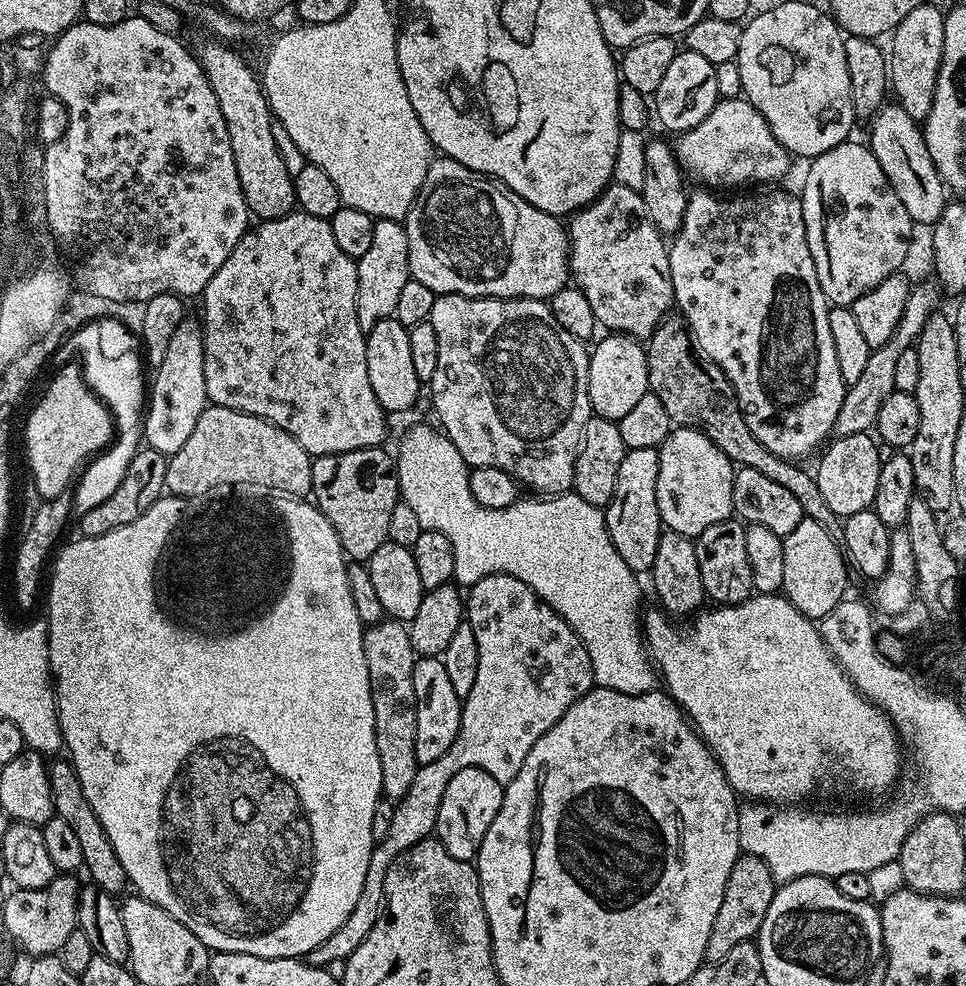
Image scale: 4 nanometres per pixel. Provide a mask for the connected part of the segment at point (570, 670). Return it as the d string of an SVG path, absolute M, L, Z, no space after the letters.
M501 572L491 576L483 576L478 583L471 585L466 592L466 623L474 630L474 642L478 642L478 678L474 678L474 690L463 697L460 710L460 729L456 740L442 754L442 758L434 758L434 762L426 762L420 766L414 776L414 783L401 800L395 801L394 818L390 818L390 830L386 838L382 838L372 849L370 866L366 866L366 882L362 882L362 894L358 898L358 906L350 910L350 918L322 942L322 946L314 946L306 957L308 963L327 968L330 962L348 960L362 942L366 942L366 934L374 930L378 918L384 913L384 895L386 894L386 870L395 862L400 853L410 850L418 842L429 839L436 831L438 822L438 806L442 806L442 794L449 784L450 778L463 768L481 768L500 784L509 784L522 770L522 762L526 762L526 754L574 706L579 696L584 696L594 686L590 654L586 654L586 646L582 646L582 638L574 634L574 630L551 606L538 598L538 594L526 582Z

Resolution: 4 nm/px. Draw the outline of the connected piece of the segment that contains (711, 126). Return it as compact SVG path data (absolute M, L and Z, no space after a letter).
M743 98L717 100L714 110L698 126L675 137L674 151L681 169L689 177L697 176L704 183L701 185L712 190L736 190L739 184L771 185L771 180L780 180L787 174L790 161L790 154L774 138L766 118Z

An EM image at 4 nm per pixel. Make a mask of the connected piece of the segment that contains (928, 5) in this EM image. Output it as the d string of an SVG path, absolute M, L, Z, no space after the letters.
M925 2L890 33L892 40L892 52L888 56L888 75L890 77L890 88L894 93L895 103L910 114L917 122L923 122L928 119L930 106L934 102L934 86L938 82L938 70L942 62L942 46L944 45L944 18L945 13L939 12L932 5L932 2Z

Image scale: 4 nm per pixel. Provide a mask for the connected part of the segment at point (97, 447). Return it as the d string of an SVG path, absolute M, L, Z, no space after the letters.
M79 363L62 365L53 374L44 397L33 406L24 428L24 452L28 455L28 468L39 499L52 499L71 489L85 461L107 448L113 436L108 407L84 381Z

